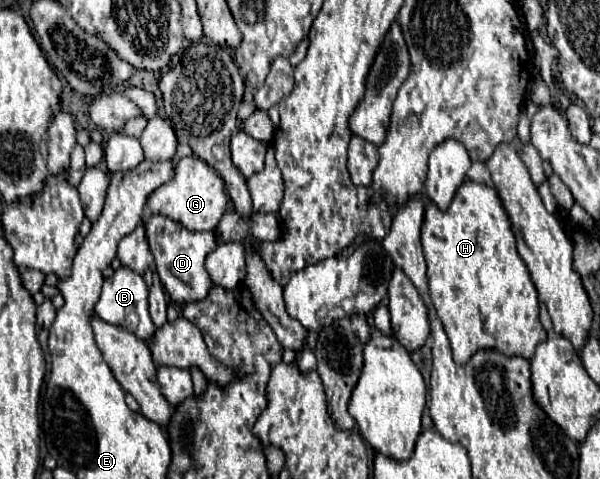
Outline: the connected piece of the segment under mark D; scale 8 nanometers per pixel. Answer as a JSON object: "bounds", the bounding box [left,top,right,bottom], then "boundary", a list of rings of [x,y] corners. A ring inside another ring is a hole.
{"bounds":[145,215,217,303],"boundary":[[[151,215],[145,219],[147,239],[151,253],[155,257],[157,275],[167,289],[169,297],[175,303],[191,303],[191,301],[203,301],[213,287],[213,281],[205,269],[205,257],[211,249],[217,247],[217,235],[215,231],[187,231],[181,223],[163,217],[163,215]]]}

